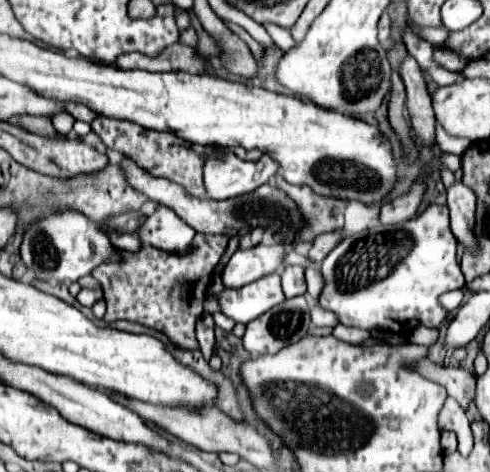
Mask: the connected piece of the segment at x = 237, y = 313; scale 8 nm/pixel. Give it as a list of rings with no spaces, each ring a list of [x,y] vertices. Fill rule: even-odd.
[[[277,273],[265,275],[241,289],[225,289],[221,293],[209,291],[207,295],[217,299],[225,317],[243,325],[257,319],[259,315],[263,315],[285,299]]]

